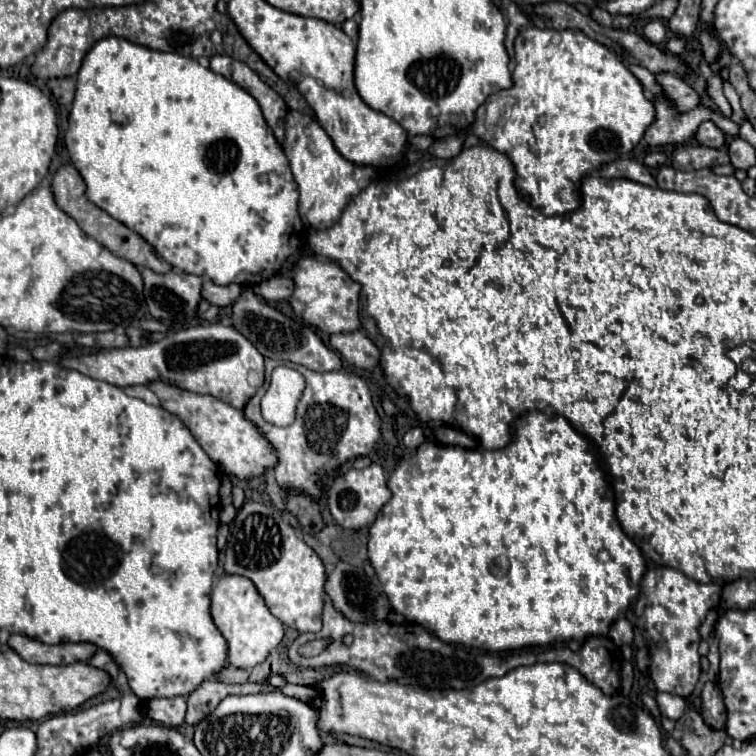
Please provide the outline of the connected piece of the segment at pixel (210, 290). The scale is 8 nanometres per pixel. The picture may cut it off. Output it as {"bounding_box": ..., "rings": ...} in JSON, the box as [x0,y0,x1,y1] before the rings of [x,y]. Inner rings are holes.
{"bounding_box":[203,277,243,307],"rings":[[[209,277],[203,279],[203,299],[207,299],[207,301],[213,303],[213,305],[219,305],[219,307],[233,305],[233,303],[239,299],[241,291],[243,291],[243,287],[237,285],[237,283],[217,285],[217,283],[213,283]]]}

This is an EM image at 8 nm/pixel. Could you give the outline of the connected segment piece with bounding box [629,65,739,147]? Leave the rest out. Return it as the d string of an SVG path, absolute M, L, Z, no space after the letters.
M629 65L629 71L631 71L631 73L641 81L641 85L649 91L649 95L653 97L655 109L657 109L657 119L655 119L655 123L645 131L645 141L647 141L647 145L651 145L651 147L661 147L661 145L669 145L669 143L687 143L687 141L695 139L697 127L699 127L703 121L709 121L709 119L715 121L715 123L717 123L727 135L731 135L731 137L735 137L735 135L739 133L739 125L735 125L731 119L725 119L725 117L721 117L721 115L715 115L711 109L707 109L707 107L703 107L703 105L697 105L695 109L691 109L691 111L687 111L687 113L677 111L677 107L673 105L671 99L665 97L661 85L657 83L655 75L649 73L649 69L645 69L645 67L641 67L641 65Z

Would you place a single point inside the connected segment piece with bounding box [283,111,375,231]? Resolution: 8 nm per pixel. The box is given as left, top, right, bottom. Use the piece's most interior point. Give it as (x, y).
(327, 182)

